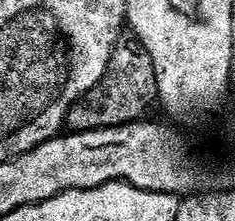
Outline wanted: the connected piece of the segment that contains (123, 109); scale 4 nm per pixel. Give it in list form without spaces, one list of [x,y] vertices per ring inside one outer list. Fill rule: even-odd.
[[[118,44],[113,49],[107,72],[103,80],[91,92],[87,92],[74,102],[69,110],[67,126],[74,134],[91,132],[92,130],[106,130],[112,126],[130,126],[133,122],[140,122],[152,108],[153,102],[158,101],[157,73],[153,67],[151,56],[140,49]]]

